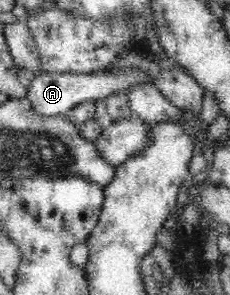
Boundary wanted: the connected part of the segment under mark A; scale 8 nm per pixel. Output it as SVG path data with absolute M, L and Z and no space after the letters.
M99 70L91 74L61 74L61 73L41 73L35 76L30 88L28 89L27 99L29 99L31 108L37 116L41 118L51 118L54 116L65 115L75 104L82 101L95 99L107 99L111 93L121 91L126 94L133 85L137 83L151 83L147 73L137 73L136 70L127 70L125 73L114 76L109 71Z

